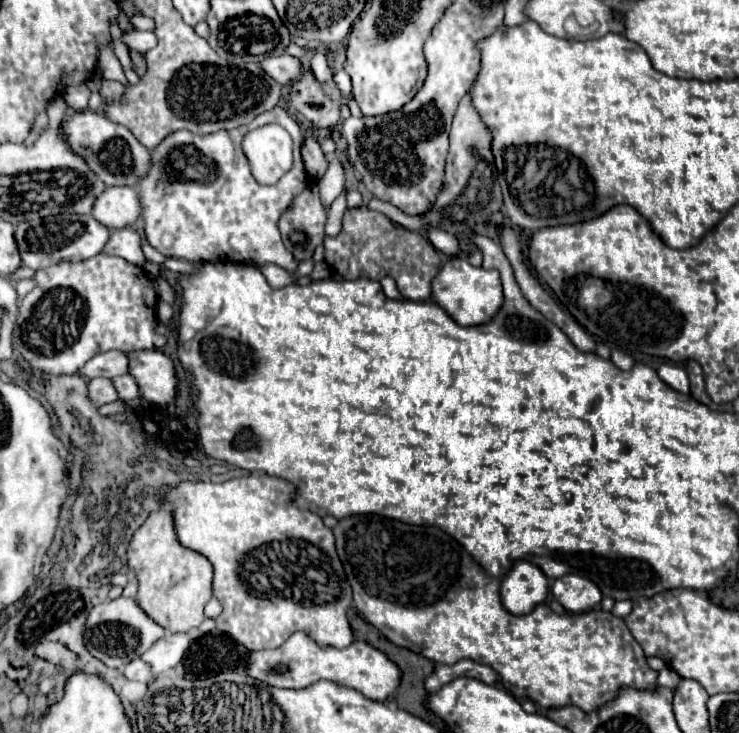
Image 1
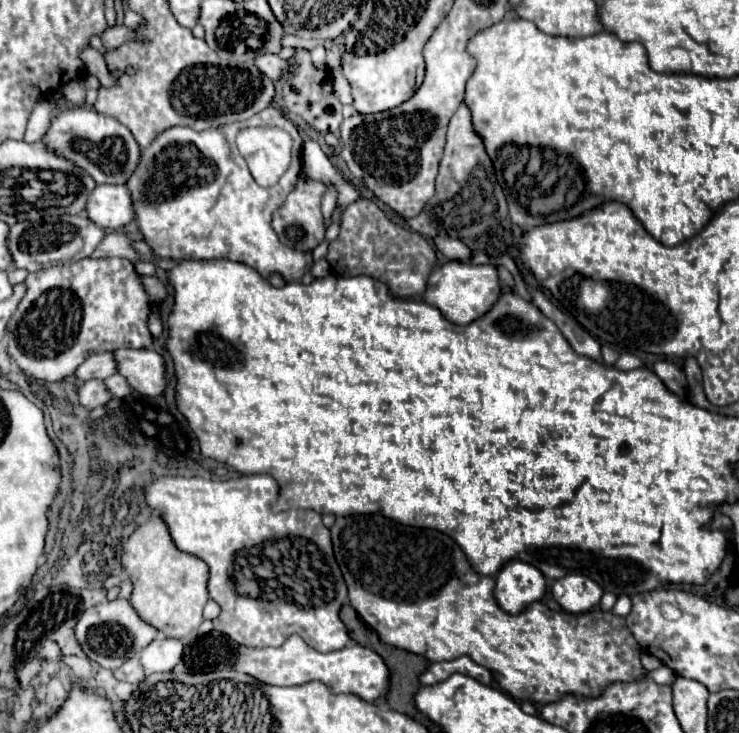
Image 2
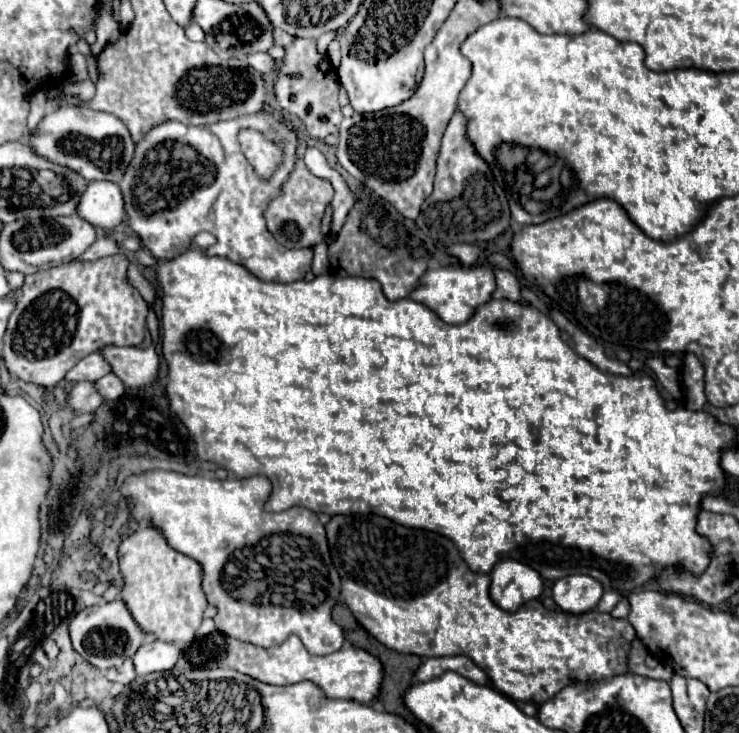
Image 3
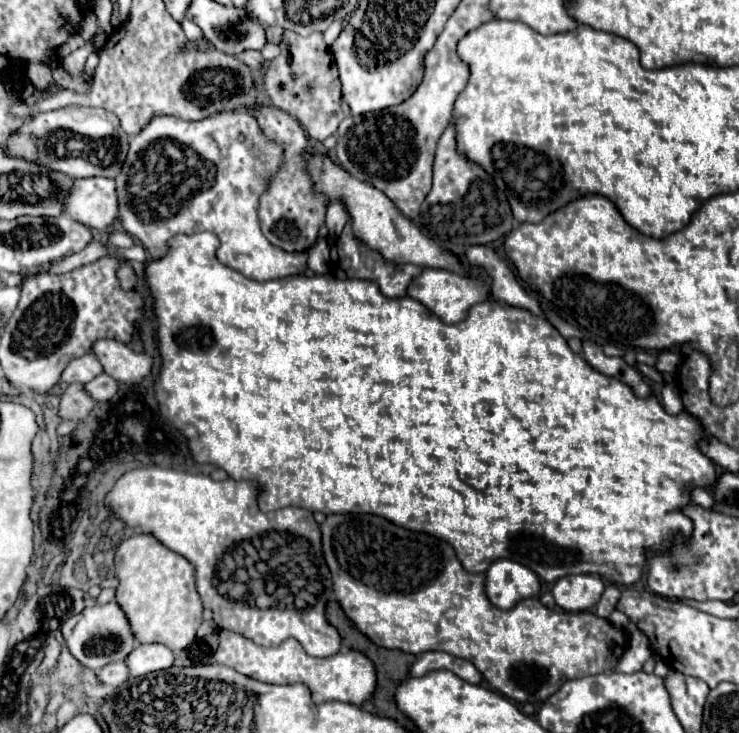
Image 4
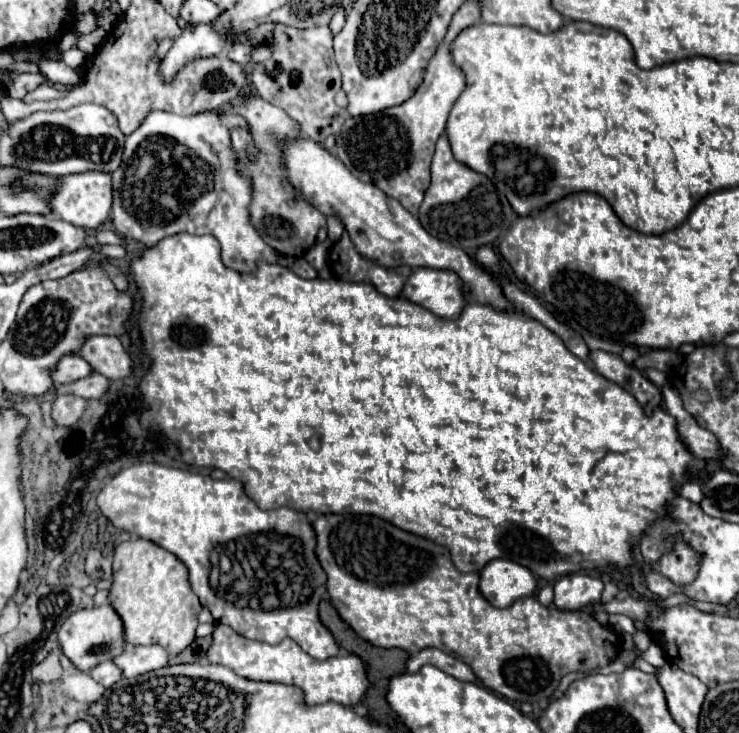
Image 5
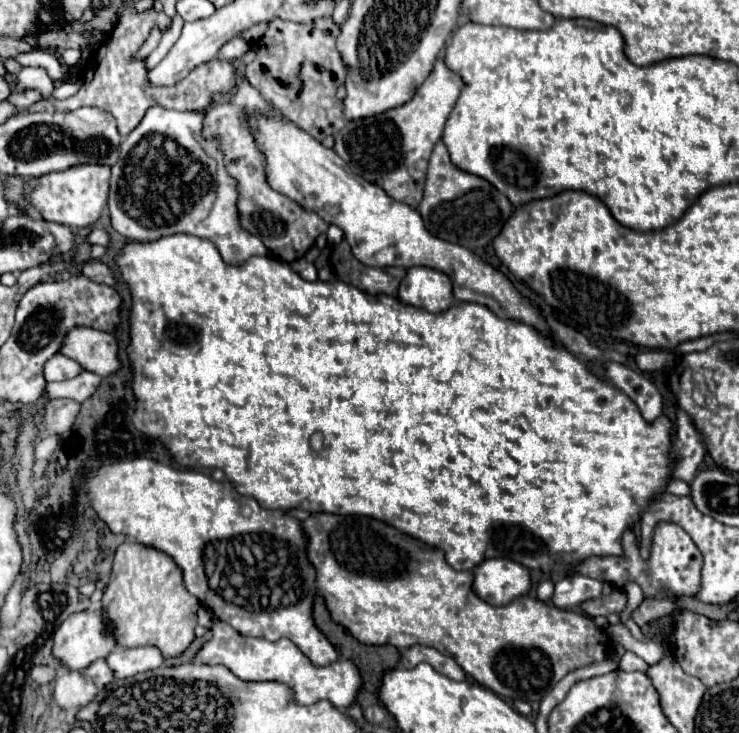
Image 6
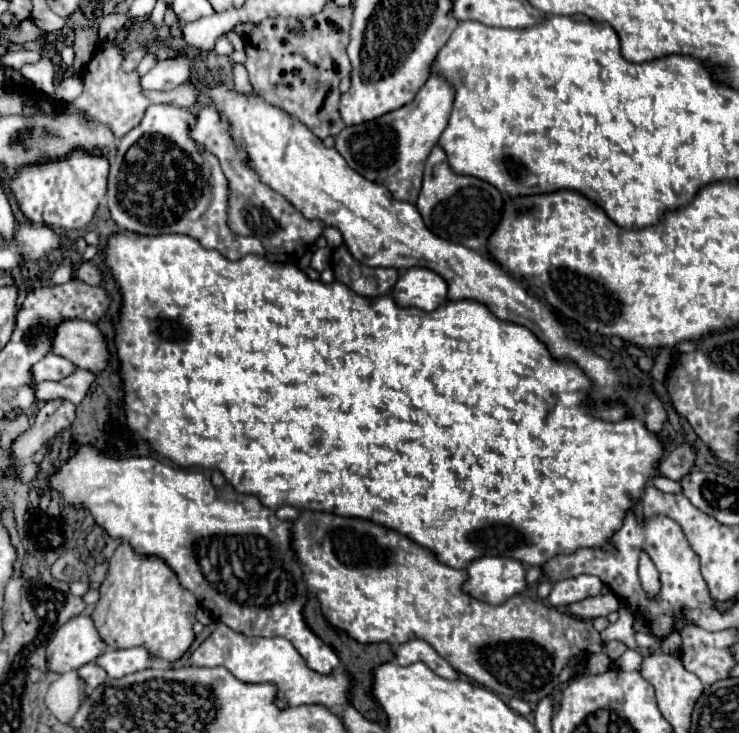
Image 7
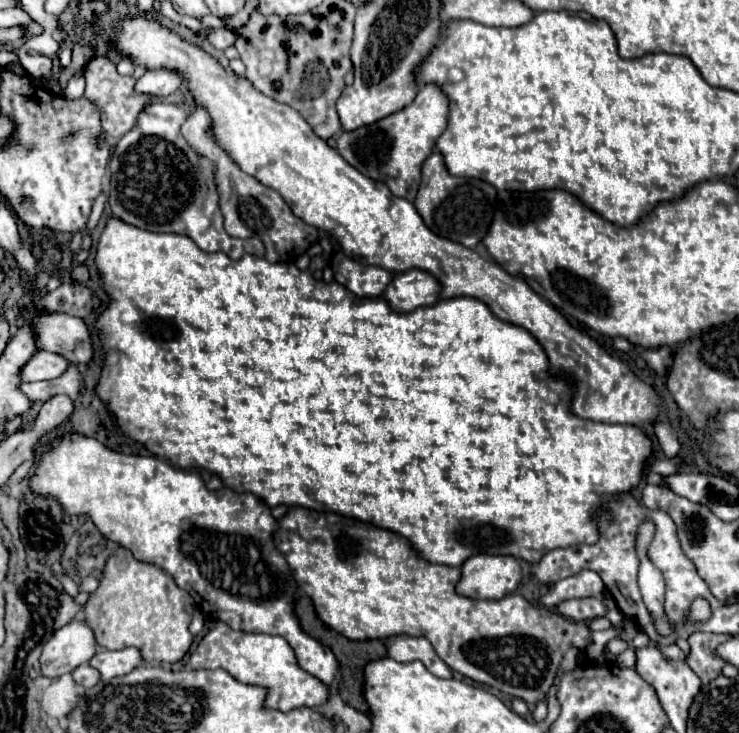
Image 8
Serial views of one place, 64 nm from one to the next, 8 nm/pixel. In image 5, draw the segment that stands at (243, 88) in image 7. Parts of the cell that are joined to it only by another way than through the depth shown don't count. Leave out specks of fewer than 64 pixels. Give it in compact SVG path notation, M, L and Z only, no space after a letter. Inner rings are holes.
M258 94L244 96L238 104L232 104L228 108L218 110L218 114L238 114L246 118L250 128L234 128L230 130L230 140L234 152L238 158L238 172L250 180L252 186L252 202L248 206L252 226L260 232L260 236L270 236L266 240L268 246L276 248L280 256L302 256L306 250L316 242L316 234L320 228L326 226L326 218L308 202L302 198L296 198L294 190L290 186L282 184L280 174L280 142L286 138L300 136L300 128L294 120L288 118L288 114L270 102L262 100ZM256 158L256 160L250 160Z

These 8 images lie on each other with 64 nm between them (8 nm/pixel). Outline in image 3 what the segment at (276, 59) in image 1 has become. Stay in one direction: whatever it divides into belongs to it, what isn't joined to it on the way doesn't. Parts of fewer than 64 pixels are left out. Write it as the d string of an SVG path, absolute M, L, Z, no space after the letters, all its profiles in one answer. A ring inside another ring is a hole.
M256 52L256 54L248 56L246 60L248 60L248 64L250 64L252 68L256 68L260 74L270 74L270 72L274 70L274 60L272 60L268 54Z

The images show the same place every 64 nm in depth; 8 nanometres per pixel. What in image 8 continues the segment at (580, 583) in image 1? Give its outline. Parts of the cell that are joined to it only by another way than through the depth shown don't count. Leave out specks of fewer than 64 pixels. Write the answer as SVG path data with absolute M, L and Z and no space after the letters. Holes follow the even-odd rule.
M584 570L584 572L578 572L574 576L568 576L560 582L554 584L554 588L540 596L540 604L544 608L554 608L556 604L560 604L562 600L568 600L568 598L586 598L586 596L602 596L604 592L604 582L600 580L600 576L592 570Z

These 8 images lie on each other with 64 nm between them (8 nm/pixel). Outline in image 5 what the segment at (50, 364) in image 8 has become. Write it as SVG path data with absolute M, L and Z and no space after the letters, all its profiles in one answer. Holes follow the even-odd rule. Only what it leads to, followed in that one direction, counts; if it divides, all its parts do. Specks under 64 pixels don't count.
M68 354L62 356L58 360L58 364L52 368L50 376L54 380L54 384L62 384L62 382L74 382L78 378L84 378L92 374L92 368L86 360L82 360L78 354Z

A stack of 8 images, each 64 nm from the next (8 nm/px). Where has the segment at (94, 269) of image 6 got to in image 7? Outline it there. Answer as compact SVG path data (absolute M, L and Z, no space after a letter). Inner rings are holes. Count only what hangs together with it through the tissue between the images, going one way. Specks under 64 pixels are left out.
M90 262L80 264L80 268L76 270L76 278L82 280L82 282L86 282L86 284L100 284L100 280L102 280L100 272Z

